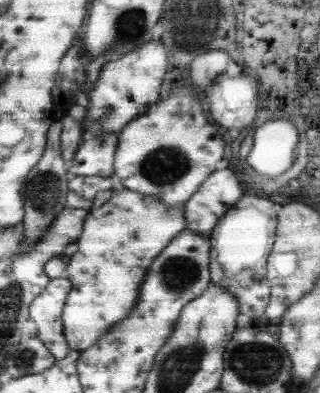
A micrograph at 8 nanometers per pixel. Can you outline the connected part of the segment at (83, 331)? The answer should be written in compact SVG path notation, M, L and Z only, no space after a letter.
M127 188L113 190L111 198L105 204L98 209L88 210L78 239L79 250L71 257L66 271L66 276L74 283L64 310L66 337L72 350L81 353L95 346L99 339L136 310L147 269L163 248L169 245L169 241L188 226L184 211L184 206L171 208L159 196Z

